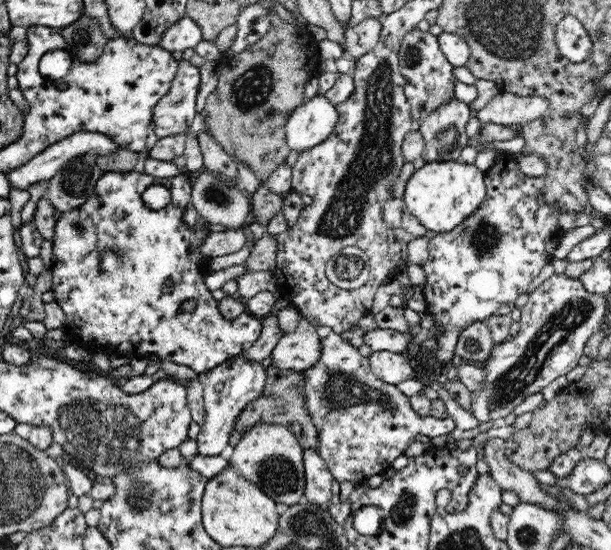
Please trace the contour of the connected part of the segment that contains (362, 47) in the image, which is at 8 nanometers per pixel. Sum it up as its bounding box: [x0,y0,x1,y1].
[340,18,382,60]

